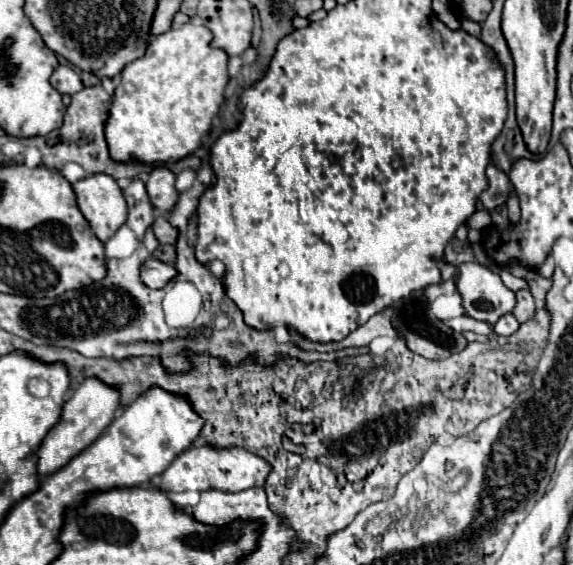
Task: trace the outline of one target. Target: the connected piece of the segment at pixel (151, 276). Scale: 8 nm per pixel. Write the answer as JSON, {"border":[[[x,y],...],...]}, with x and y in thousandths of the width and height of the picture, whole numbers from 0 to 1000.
{"border":[[[260,455],[250,469],[246,469],[246,497],[264,508],[264,512],[281,512],[288,508],[291,497],[298,497],[309,487],[309,480],[302,476],[302,469],[291,469],[284,462],[274,462],[267,455]]]}

